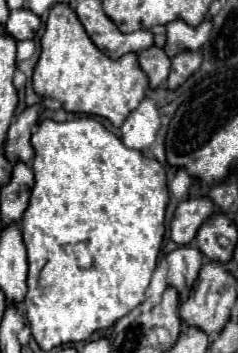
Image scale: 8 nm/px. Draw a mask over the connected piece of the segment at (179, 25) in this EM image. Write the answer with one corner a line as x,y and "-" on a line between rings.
205,18
199,26
185,24
185,20
173,20
167,24
167,48
165,50
169,56
175,56
179,48
189,48
189,50
199,50
211,34
211,20

